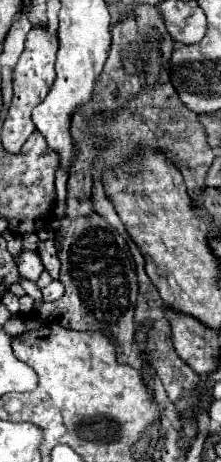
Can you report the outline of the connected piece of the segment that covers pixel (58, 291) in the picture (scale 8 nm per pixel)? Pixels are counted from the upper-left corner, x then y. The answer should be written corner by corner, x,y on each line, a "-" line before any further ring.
60,279
52,281
48,287
42,289
42,299
44,301
58,301
62,295
64,295
64,285
62,285

